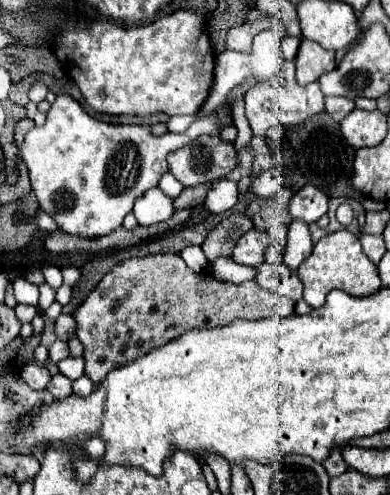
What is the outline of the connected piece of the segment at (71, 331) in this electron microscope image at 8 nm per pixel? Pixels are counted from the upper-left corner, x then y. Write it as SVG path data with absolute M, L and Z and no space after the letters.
M61 314L55 322L55 332L61 340L71 340L77 332L77 324L75 324L75 318L73 316L67 316L67 314Z

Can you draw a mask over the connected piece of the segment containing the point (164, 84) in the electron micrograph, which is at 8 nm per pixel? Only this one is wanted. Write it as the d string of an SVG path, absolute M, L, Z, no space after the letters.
M173 12L167 14L163 18L157 18L155 22L147 24L147 26L133 26L133 28L123 28L113 24L111 20L97 20L97 22L85 22L85 20L71 20L63 24L63 34L57 38L55 42L55 54L61 60L63 68L71 74L71 78L79 84L81 94L85 96L87 104L95 110L95 112L105 112L105 114L129 114L129 116L149 116L149 114L157 114L157 112L165 112L169 116L177 116L177 114L195 114L197 108L201 106L201 100L205 100L205 96L209 94L211 82L213 82L213 64L215 64L215 54L209 46L209 36L205 30L205 18L199 12Z

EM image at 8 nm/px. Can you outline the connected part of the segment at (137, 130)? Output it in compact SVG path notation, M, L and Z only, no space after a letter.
M61 94L51 104L47 112L47 122L41 128L33 126L27 132L21 146L21 156L29 168L31 190L35 192L41 208L61 226L61 230L81 238L99 238L117 230L123 224L123 218L133 210L135 198L139 198L145 190L155 188L159 184L161 176L169 170L169 164L167 164L169 152L185 146L189 140L195 140L203 134L217 136L223 128L229 128L229 126L235 126L233 112L227 112L225 122L221 122L221 118L215 114L215 118L195 120L183 134L155 136L151 132L151 126L105 124L101 120L95 120L85 112L85 108L73 96Z

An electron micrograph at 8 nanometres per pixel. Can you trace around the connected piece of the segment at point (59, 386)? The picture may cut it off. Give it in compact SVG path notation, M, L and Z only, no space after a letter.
M55 374L51 378L51 382L47 384L47 390L55 400L61 400L61 398L65 398L65 396L69 396L73 392L73 382L63 374Z

